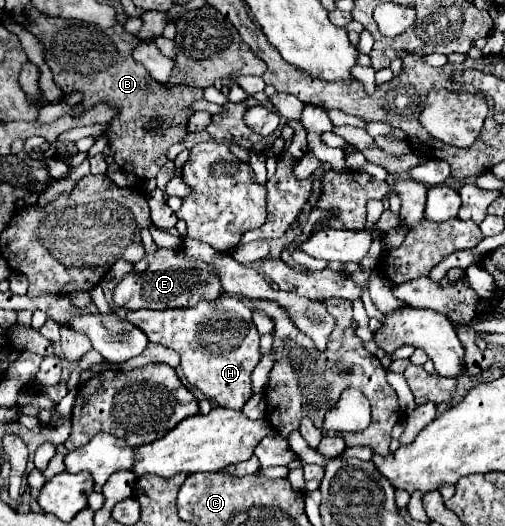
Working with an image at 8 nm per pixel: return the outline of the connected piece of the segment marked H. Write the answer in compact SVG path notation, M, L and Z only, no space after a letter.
M229 294L213 302L201 302L191 308L165 308L165 310L135 310L127 312L127 322L141 328L149 342L161 344L175 350L181 356L181 370L191 386L201 390L207 398L215 398L219 406L241 410L241 406L251 398L251 372L259 362L259 332L251 318L251 308L239 298Z

